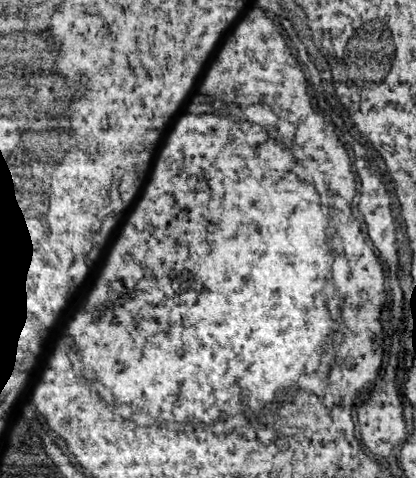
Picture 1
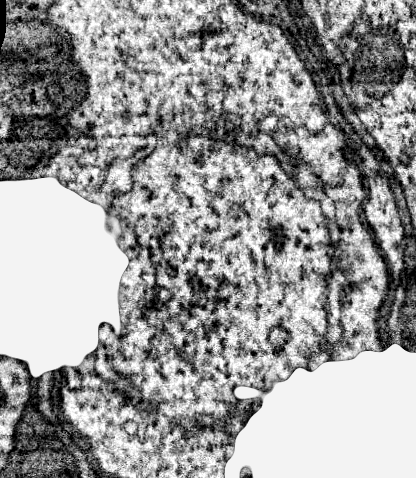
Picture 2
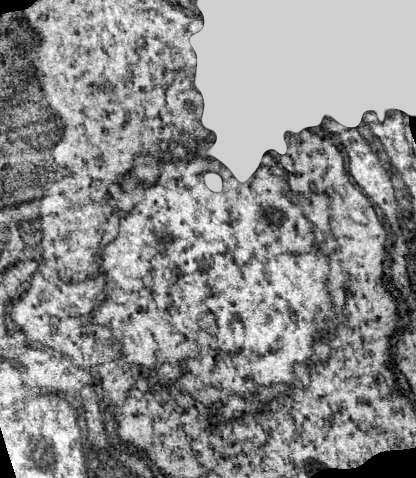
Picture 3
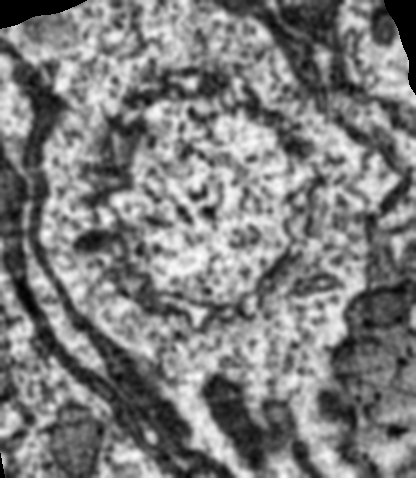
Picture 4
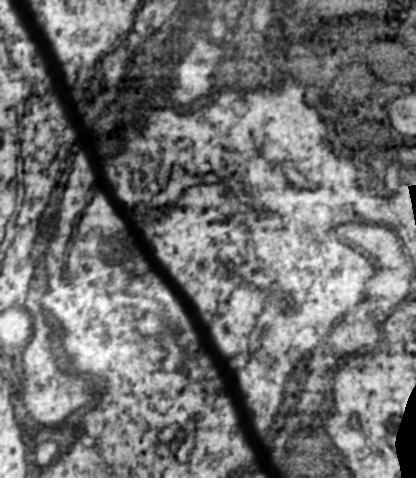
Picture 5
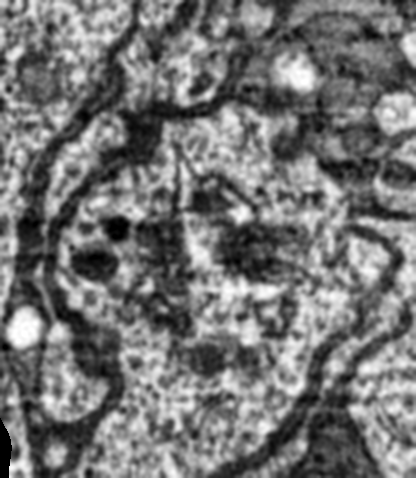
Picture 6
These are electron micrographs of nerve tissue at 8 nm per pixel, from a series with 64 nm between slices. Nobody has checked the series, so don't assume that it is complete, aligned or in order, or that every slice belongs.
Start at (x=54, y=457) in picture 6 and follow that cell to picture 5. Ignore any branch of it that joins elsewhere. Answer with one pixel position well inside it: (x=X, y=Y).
(x=44, y=455)

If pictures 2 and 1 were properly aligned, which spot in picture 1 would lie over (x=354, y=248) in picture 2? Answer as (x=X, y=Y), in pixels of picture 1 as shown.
(x=343, y=242)

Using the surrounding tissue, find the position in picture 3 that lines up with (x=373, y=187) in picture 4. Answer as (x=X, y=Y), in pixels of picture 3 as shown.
(x=46, y=301)

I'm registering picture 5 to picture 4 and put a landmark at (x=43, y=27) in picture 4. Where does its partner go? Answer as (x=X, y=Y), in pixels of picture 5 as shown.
(x=85, y=477)

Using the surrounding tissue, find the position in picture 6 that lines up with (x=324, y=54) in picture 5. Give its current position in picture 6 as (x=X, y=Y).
(x=315, y=54)

